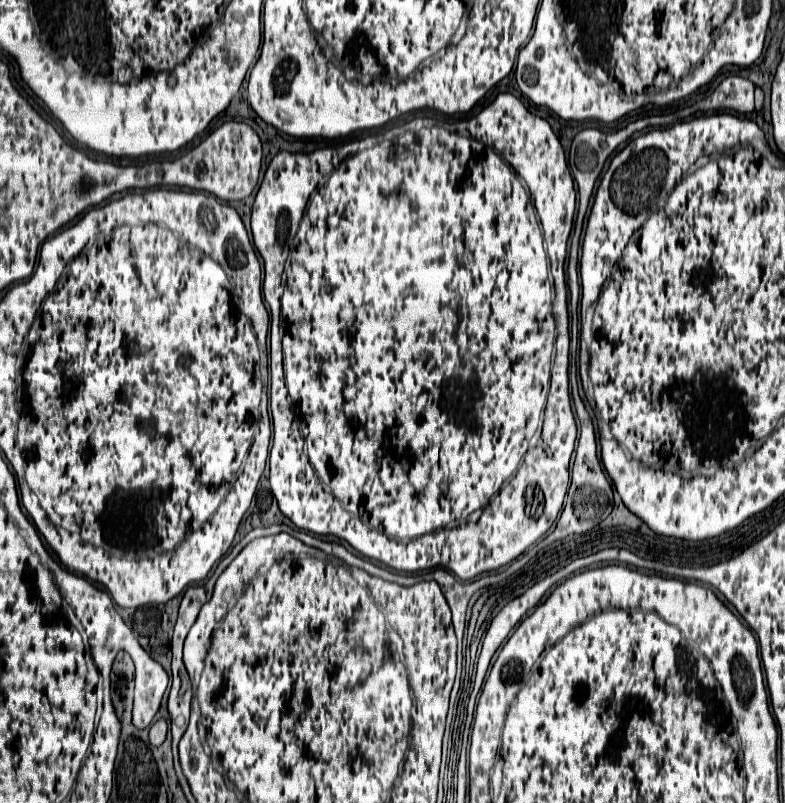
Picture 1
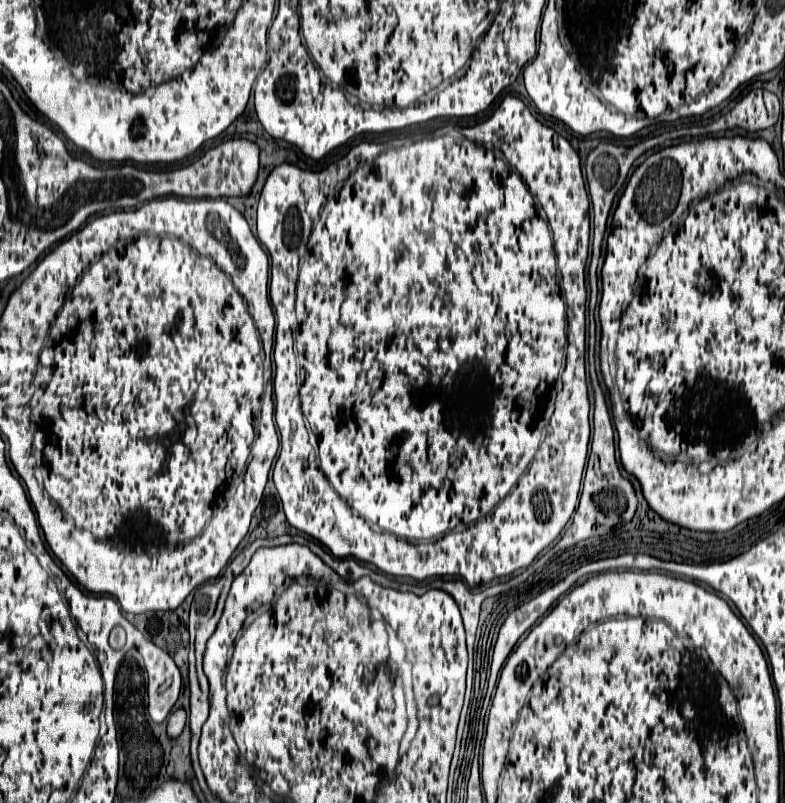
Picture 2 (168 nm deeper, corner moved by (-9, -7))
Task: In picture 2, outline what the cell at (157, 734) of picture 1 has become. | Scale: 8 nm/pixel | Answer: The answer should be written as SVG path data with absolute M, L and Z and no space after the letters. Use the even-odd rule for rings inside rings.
M178 709L178 711L174 711L172 715L170 715L170 719L168 719L168 737L170 739L176 739L180 733L182 733L182 729L184 729L184 723L186 723L186 713L182 711L182 709Z

